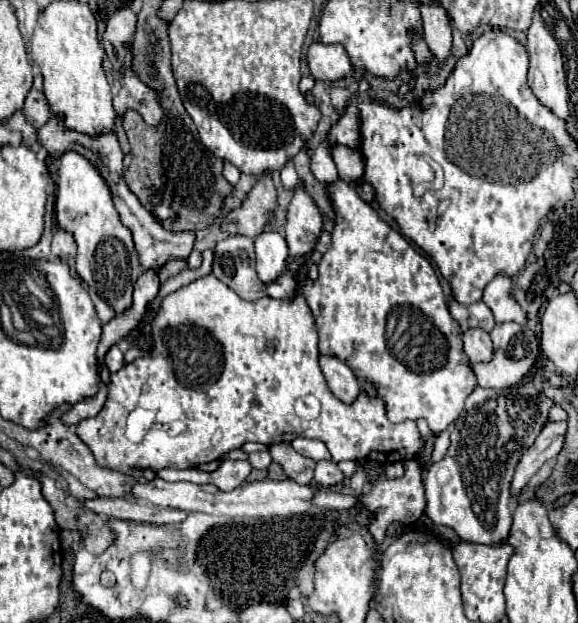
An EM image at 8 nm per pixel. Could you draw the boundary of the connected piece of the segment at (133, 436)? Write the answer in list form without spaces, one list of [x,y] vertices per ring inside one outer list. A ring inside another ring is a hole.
[[[211,273],[167,295],[151,327],[151,355],[135,359],[117,373],[111,373],[107,385],[109,397],[103,409],[95,417],[75,425],[75,433],[91,449],[101,467],[141,479],[143,475],[137,473],[143,473],[143,469],[159,471],[165,467],[187,469],[203,465],[221,459],[231,449],[239,449],[245,441],[275,445],[291,443],[297,437],[323,441],[335,463],[345,459],[395,463],[415,459],[423,447],[415,421],[391,423],[379,397],[371,399],[367,393],[361,393],[353,405],[345,405],[331,393],[317,361],[315,319],[301,293],[297,293],[295,299],[271,299],[265,295],[251,303],[241,299]],[[305,395],[309,395],[313,407],[317,407],[317,419],[301,421],[295,415],[293,401]]]

